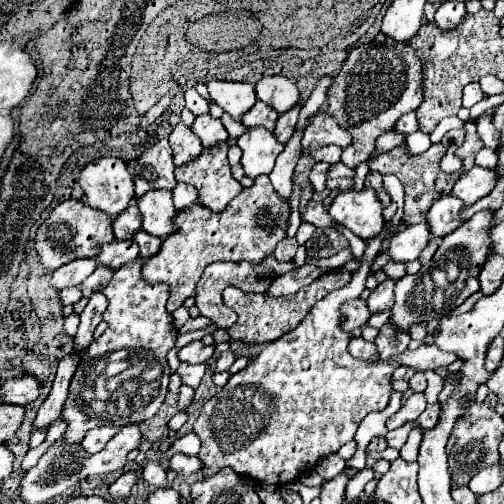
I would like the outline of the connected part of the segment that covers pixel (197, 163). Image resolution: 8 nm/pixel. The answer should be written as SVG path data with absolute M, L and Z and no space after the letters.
M225 142L217 144L217 148L203 150L203 154L175 170L177 182L187 182L197 188L199 204L205 204L211 212L221 212L229 200L233 200L243 188L231 176L231 168L227 162L229 146Z

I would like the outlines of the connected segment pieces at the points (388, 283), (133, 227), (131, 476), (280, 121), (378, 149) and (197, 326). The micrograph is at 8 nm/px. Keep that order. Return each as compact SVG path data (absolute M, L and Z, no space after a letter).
M387 278L385 282L381 282L373 292L371 296L365 300L367 308L371 314L379 314L379 312L385 312L385 310L391 310L393 308L393 288L395 288L395 280Z
M131 202L131 206L113 220L113 230L117 240L133 238L141 230L141 212L135 202Z
M125 472L121 474L111 486L109 486L109 494L115 500L125 500L131 492L131 486L137 482L137 472Z
M301 104L295 105L291 110L287 111L285 114L280 114L277 119L274 134L277 140L286 144L295 130L295 124L297 124L299 110L301 109Z
M387 132L387 134L383 134L383 136L379 136L377 138L377 142L375 142L375 150L371 152L371 156L375 158L377 154L381 154L381 152L387 152L387 150L393 150L393 148L397 148L397 146L401 146L403 142L405 142L405 134L399 134L399 132Z
M205 316L189 318L189 320L179 328L179 334L187 334L187 332L193 332L193 330L201 330L201 328L207 328L210 324L210 320L207 320Z

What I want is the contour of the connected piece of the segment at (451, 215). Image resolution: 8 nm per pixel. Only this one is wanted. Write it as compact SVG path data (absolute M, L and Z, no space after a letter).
M451 194L435 200L427 214L427 224L431 228L431 234L437 238L443 238L449 232L457 230L463 224L463 220L459 216L463 208L465 208L465 204L461 204L461 200L457 200Z

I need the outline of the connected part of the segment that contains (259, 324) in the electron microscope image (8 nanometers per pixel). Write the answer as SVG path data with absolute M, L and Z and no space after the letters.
M331 270L327 274L323 274L321 278L317 278L313 284L301 288L297 294L291 296L279 296L279 298L269 298L265 294L247 294L235 286L229 286L223 290L223 302L233 308L237 312L237 322L227 330L229 336L233 340L241 340L247 344L259 344L259 342L273 342L279 336L295 330L299 326L299 322L309 314L311 306L325 298L329 292L343 288L345 284L349 284L351 280L351 272L347 270Z

